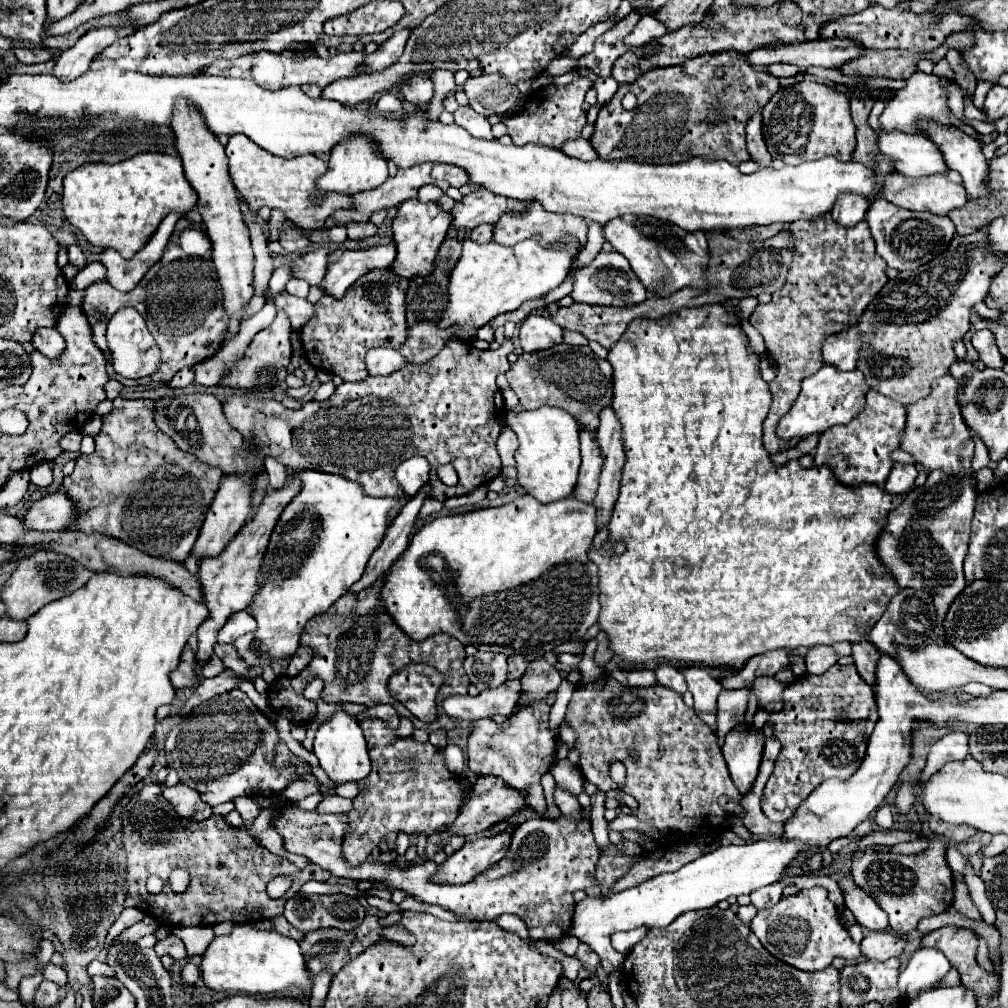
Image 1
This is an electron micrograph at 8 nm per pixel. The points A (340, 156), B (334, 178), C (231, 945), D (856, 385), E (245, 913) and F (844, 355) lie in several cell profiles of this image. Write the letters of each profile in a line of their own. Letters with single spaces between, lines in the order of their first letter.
A B
C
D
E
F

